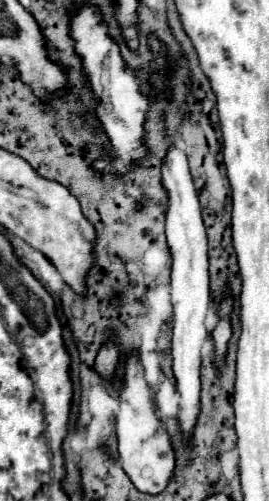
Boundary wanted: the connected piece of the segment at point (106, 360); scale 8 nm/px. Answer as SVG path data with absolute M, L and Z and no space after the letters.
M109 342L109 344L101 346L101 350L99 350L97 360L95 360L95 370L97 370L101 376L111 378L117 362L119 362L119 350L117 350L117 346L115 346L113 342Z

